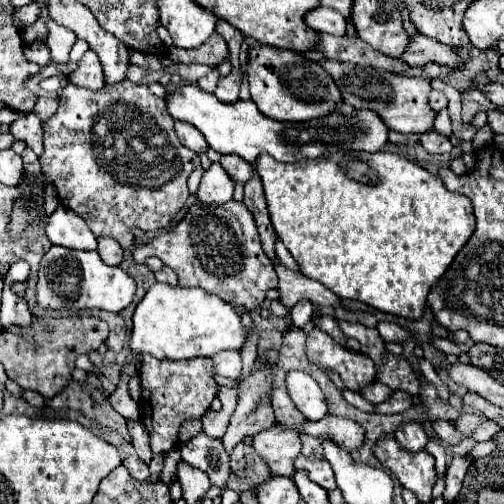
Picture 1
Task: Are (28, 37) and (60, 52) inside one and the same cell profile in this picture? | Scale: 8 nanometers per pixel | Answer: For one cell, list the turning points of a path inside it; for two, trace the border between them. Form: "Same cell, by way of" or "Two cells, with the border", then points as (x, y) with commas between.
Two cells, with the border (39, 19), (44, 20), (44, 22), (46, 22), (46, 28), (48, 28), (47, 38)

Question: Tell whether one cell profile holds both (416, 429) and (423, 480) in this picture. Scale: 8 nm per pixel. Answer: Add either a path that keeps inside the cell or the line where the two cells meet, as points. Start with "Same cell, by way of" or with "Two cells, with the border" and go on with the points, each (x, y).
Two cells, with the border (394, 434), (396, 440), (400, 443), (400, 446), (404, 450), (407, 450), (409, 453), (420, 453), (421, 451), (426, 451)

